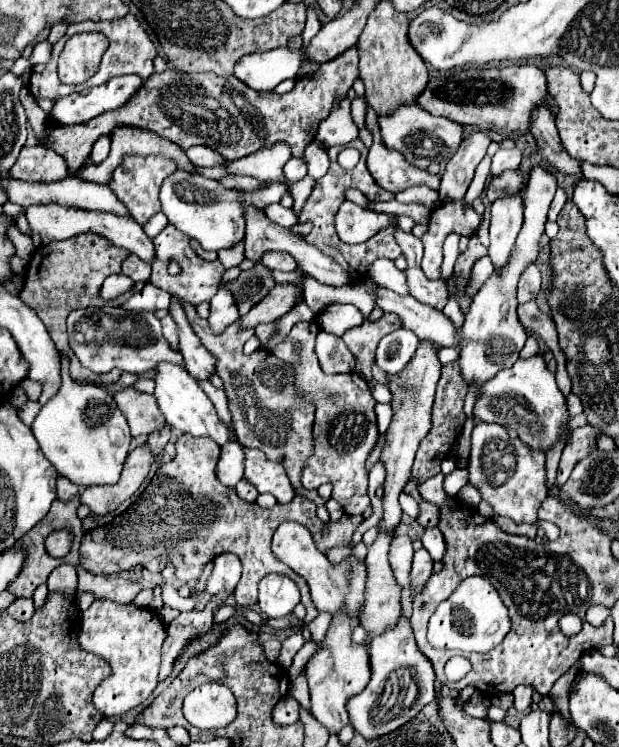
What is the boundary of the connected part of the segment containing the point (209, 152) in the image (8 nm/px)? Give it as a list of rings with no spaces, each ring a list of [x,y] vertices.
[[[192,146],[192,148],[186,150],[186,154],[196,166],[202,166],[202,168],[228,166],[228,160],[222,154],[218,154],[216,150],[208,148],[208,146]]]

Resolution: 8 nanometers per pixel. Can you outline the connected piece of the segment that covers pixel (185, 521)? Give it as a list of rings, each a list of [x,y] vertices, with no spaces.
[[[182,434],[176,440],[176,446],[176,456],[170,462],[160,464],[148,488],[134,502],[134,506],[116,516],[110,524],[84,532],[80,544],[80,566],[92,574],[114,576],[122,570],[132,570],[138,564],[152,574],[160,574],[170,562],[176,570],[176,578],[182,584],[188,584],[200,578],[204,566],[210,560],[222,552],[234,552],[242,562],[242,578],[234,592],[238,606],[256,606],[258,582],[268,572],[278,572],[286,574],[298,584],[302,604],[306,606],[304,624],[310,624],[318,616],[318,610],[310,600],[306,580],[276,560],[272,554],[270,542],[274,530],[286,520],[300,522],[312,532],[316,548],[326,554],[330,548],[348,546],[352,542],[354,530],[362,524],[364,518],[344,514],[338,522],[324,524],[316,516],[316,504],[304,496],[296,496],[290,504],[276,504],[270,510],[262,510],[258,504],[250,504],[238,498],[234,488],[228,488],[218,480],[216,464],[220,458],[220,446],[216,446],[216,442]]]

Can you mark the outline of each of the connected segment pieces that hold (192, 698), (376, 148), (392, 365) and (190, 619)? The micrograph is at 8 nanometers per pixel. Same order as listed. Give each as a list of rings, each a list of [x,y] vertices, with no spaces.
[[[204,684],[196,690],[192,690],[184,700],[184,718],[202,730],[214,730],[228,726],[236,718],[236,698],[234,694],[226,694],[224,684]]]
[[[368,106],[366,126],[374,136],[374,142],[368,152],[368,170],[378,186],[382,186],[384,190],[394,192],[394,194],[402,192],[410,186],[420,186],[420,184],[426,184],[434,190],[436,190],[436,186],[440,186],[440,176],[430,174],[428,170],[422,170],[414,164],[406,162],[406,158],[400,152],[384,146],[380,128],[378,128],[378,116],[370,106]]]
[[[394,330],[384,336],[376,350],[376,366],[386,374],[398,374],[416,354],[418,338],[408,330]]]
[[[218,594],[218,596],[214,596],[210,602],[208,602],[208,606],[202,610],[202,612],[196,612],[196,610],[192,610],[192,612],[182,612],[182,614],[178,614],[168,626],[166,626],[166,630],[168,630],[168,636],[166,636],[166,640],[164,640],[164,644],[162,644],[162,664],[160,664],[160,680],[164,680],[166,676],[170,676],[170,672],[172,672],[172,664],[174,664],[174,660],[178,658],[178,654],[180,654],[180,650],[192,640],[192,638],[196,638],[198,634],[202,634],[202,632],[206,632],[208,628],[210,628],[210,624],[212,624],[212,616],[214,616],[214,606],[216,604],[220,604],[222,600],[226,600],[230,594]]]

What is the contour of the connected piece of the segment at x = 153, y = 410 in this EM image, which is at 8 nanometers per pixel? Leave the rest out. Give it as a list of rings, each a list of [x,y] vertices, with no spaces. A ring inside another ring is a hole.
[[[134,386],[118,390],[112,394],[118,408],[124,412],[132,436],[150,434],[164,426],[164,416],[160,414],[158,402],[152,394],[140,392]]]

